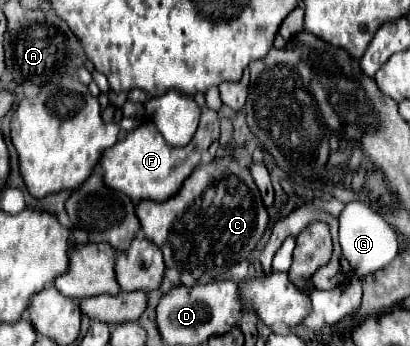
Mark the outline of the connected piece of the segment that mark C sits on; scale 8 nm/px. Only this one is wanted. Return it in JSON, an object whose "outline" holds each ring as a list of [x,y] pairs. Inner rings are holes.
{"outline":[[[231,156],[197,166],[193,174],[183,182],[183,188],[165,202],[141,200],[137,204],[137,218],[145,230],[145,236],[163,250],[167,268],[179,270],[181,274],[189,274],[197,282],[215,280],[229,272],[235,264],[245,260],[253,252],[269,224],[267,208],[261,200],[261,194],[253,182],[249,168],[237,164]]]}

